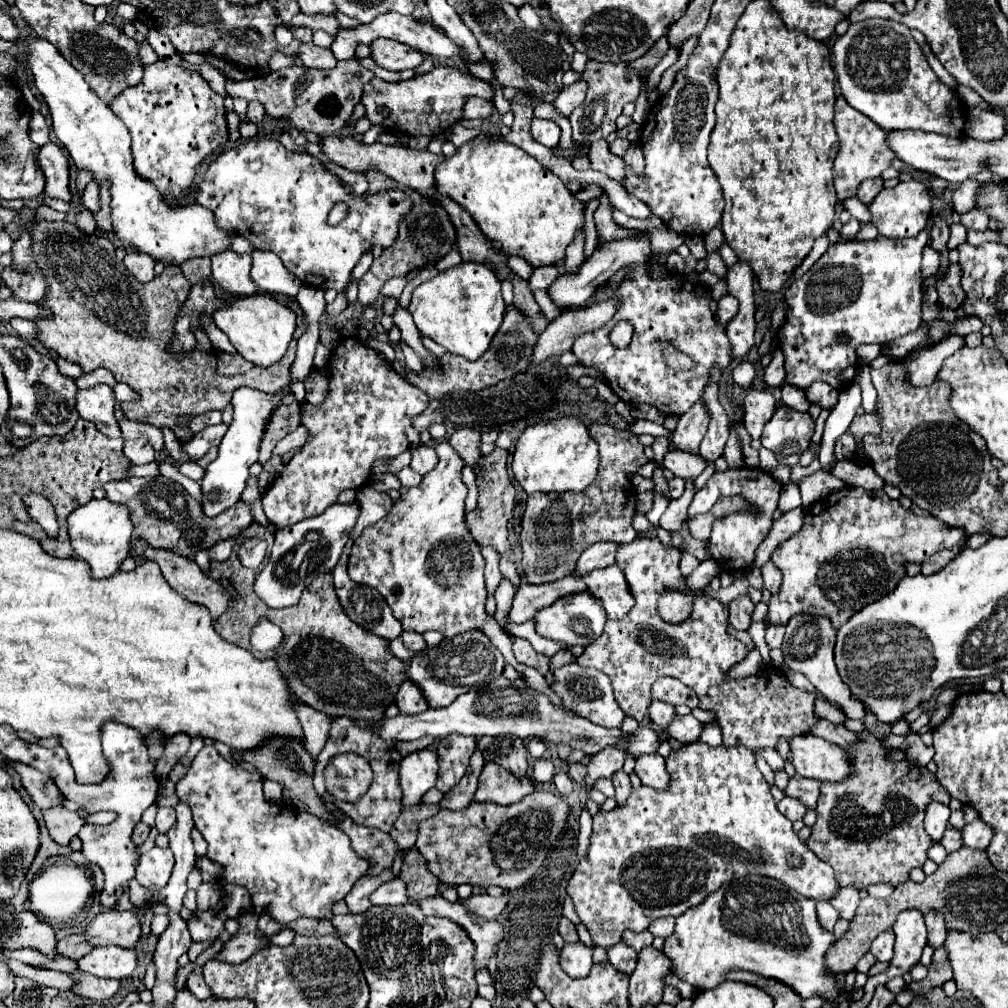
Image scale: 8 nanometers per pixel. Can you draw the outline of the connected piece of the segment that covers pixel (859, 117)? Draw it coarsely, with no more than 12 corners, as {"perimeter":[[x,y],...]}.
{"perimeter":[[836,100],[838,198],[856,196],[896,156],[886,132]]}

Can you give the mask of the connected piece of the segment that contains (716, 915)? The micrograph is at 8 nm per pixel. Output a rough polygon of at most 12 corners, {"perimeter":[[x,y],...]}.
{"perimeter":[[778,880],[722,884],[678,916],[664,954],[698,990],[732,970],[838,990],[836,936]]}

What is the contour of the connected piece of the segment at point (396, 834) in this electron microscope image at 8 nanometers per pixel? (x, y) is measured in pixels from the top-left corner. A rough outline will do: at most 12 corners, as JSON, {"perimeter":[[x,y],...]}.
{"perimeter":[[436,804],[402,808],[390,836],[402,852],[414,846],[420,822]]}

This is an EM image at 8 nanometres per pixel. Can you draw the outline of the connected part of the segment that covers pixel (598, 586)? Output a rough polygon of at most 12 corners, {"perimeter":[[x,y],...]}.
{"perimeter":[[616,564],[584,574],[588,592],[610,620],[634,606]]}

